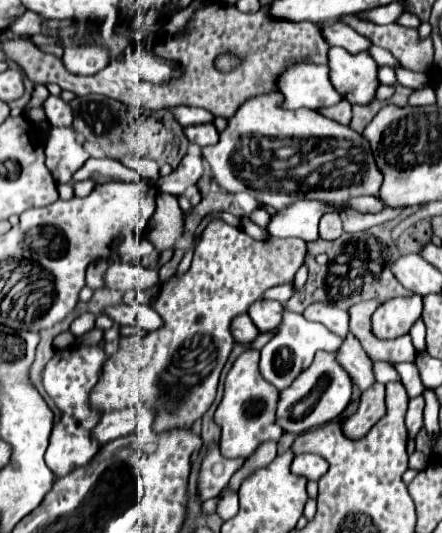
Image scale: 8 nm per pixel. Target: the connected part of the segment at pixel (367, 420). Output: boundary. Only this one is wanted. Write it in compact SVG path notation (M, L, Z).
M376 382L372 384L370 390L362 392L358 410L352 416L348 416L342 424L344 428L342 432L346 438L350 440L364 438L364 434L368 434L368 430L386 414L385 391L385 384Z

